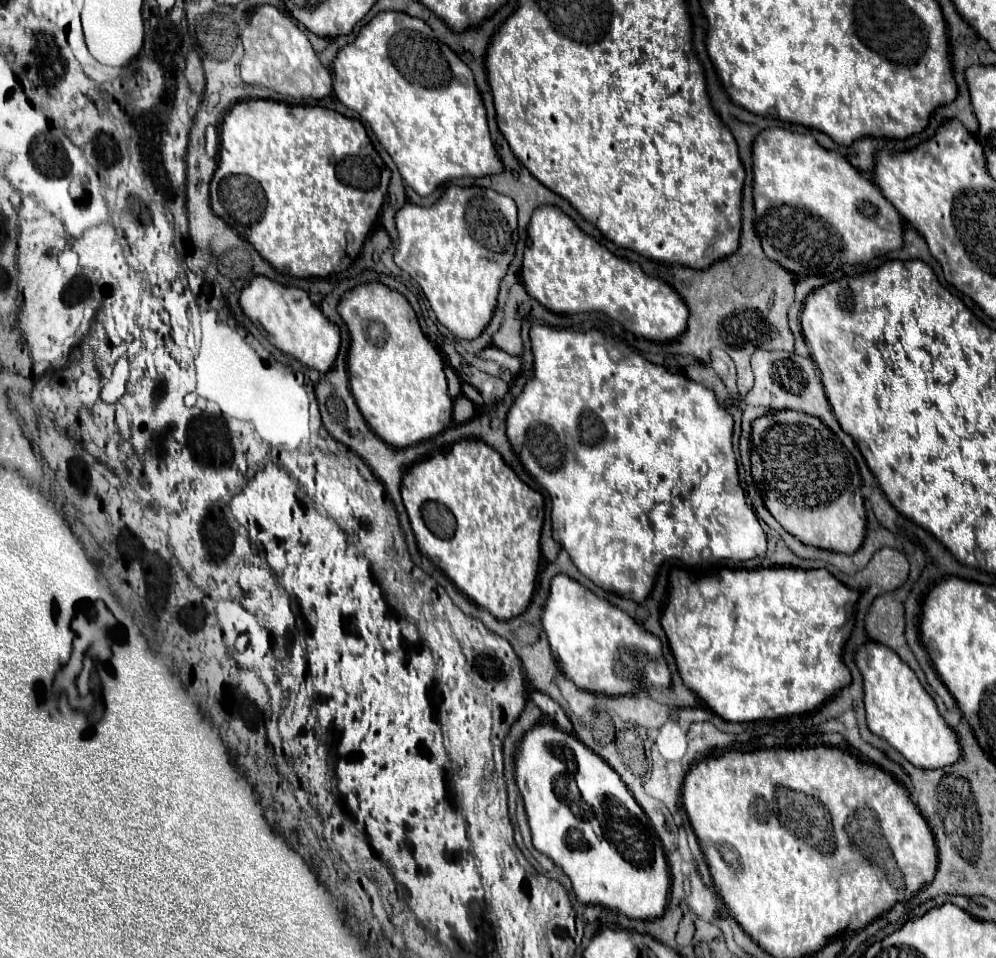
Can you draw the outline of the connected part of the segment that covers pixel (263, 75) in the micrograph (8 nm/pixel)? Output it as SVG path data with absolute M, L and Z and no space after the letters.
M262 4L250 18L250 24L242 32L244 58L240 64L242 80L252 86L264 86L278 94L298 100L326 98L332 94L332 74L318 62L310 40L292 16L278 10L272 4Z

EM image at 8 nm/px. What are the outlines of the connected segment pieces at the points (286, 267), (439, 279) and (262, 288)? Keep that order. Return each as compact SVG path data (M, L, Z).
M244 100L228 110L220 126L218 168L210 182L210 206L276 270L296 278L326 278L332 272L346 270L358 256L378 218L388 180L390 170L358 120L320 106Z
M450 186L436 204L428 208L406 204L396 212L394 220L398 230L398 248L394 252L396 266L408 272L420 284L436 318L454 336L466 340L480 336L492 318L492 310L496 308L500 280L504 278L506 268L514 258L518 228L514 200L490 188Z
M256 276L240 294L242 312L252 320L252 324L272 340L272 344L284 354L294 356L304 366L324 374L334 364L340 348L340 330L336 324L326 320L320 310L310 302L308 294L300 288L286 288L272 282L266 276Z

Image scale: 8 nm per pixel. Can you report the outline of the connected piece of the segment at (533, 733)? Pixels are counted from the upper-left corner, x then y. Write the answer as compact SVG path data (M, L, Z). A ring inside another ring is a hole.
M538 722L538 724L534 724L524 734L524 738L522 738L520 746L518 746L518 752L516 752L516 758L514 758L514 772L516 772L516 786L518 786L520 794L522 794L526 816L528 816L528 824L530 824L530 830L532 830L532 844L534 844L536 850L540 850L550 860L554 860L554 864L560 866L564 870L564 874L572 880L574 894L576 894L578 902L582 902L582 904L602 904L602 906L606 906L610 910L618 910L618 912L626 914L628 918L642 918L642 920L656 918L656 916L664 914L664 908L668 904L668 890L670 890L670 870L668 870L668 862L666 862L662 844L660 844L660 840L658 840L658 836L656 836L656 832L654 832L648 816L638 806L638 802L634 800L634 796L628 792L626 784L620 780L620 776L598 754L594 754L574 734L558 728L556 724Z

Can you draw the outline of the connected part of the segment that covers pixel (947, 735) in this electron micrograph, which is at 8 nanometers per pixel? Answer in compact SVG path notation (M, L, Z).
M866 642L854 652L858 670L864 680L866 724L872 734L884 738L908 762L918 768L944 768L960 756L958 738L938 714L930 694L922 688L916 674L900 660L900 656L880 642Z

